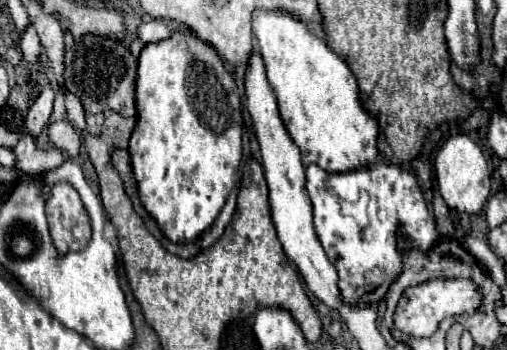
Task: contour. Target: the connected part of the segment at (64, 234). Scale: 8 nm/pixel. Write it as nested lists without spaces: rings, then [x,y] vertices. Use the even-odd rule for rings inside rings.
[[[65,182],[57,184],[47,200],[47,222],[53,244],[61,256],[83,250],[91,238],[89,218],[79,194]]]

